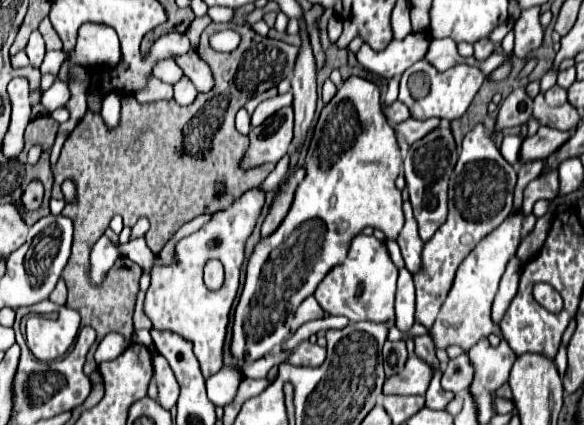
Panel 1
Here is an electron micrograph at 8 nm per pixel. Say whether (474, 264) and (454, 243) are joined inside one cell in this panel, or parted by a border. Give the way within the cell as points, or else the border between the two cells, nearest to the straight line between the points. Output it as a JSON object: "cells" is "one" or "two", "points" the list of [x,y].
{"cells":"two","points":[[448,294],[452,289],[459,265],[495,229]]}

